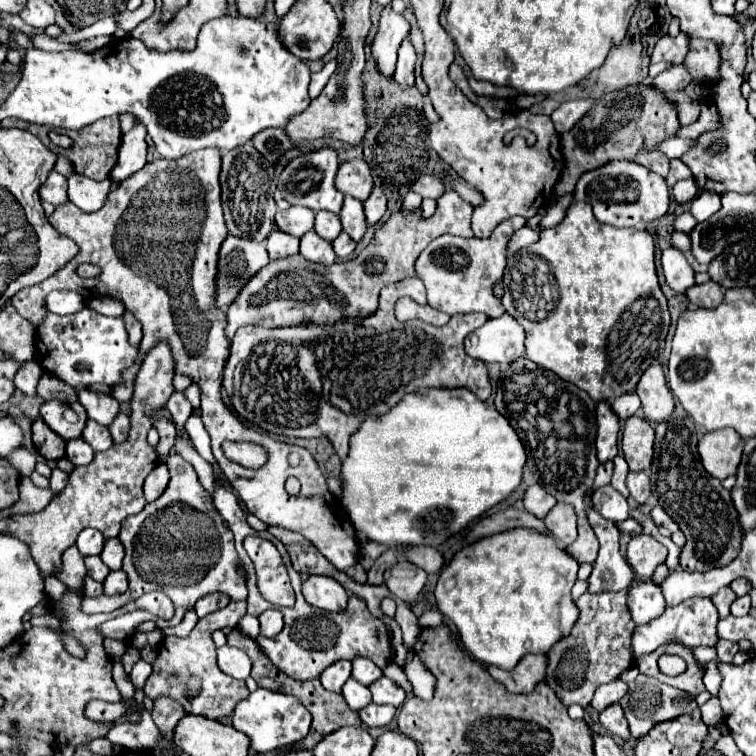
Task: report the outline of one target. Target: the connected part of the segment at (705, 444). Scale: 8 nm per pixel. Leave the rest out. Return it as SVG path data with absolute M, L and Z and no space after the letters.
M717 430L709 432L699 440L699 456L705 470L719 480L733 476L741 462L743 440L735 430Z

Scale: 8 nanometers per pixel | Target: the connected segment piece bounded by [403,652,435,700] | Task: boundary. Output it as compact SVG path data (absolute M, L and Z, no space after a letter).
M409 652L407 656L407 664L405 664L405 676L409 678L409 682L413 684L413 694L421 700L431 700L433 698L433 690L435 690L435 678L433 674L421 664L421 660L417 658L417 654Z

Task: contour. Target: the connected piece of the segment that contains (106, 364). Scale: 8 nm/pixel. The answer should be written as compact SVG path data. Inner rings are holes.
M91 308L71 316L47 314L35 334L35 348L43 370L55 372L55 376L71 386L117 386L123 382L123 370L133 366L139 354L139 346L129 342L123 318L109 318Z

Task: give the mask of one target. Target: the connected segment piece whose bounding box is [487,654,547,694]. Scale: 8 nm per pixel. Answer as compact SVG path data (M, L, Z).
M527 654L521 658L521 662L513 670L501 670L495 666L489 666L489 674L507 686L509 692L515 694L529 694L535 690L539 682L545 680L545 666L547 658L541 654Z

